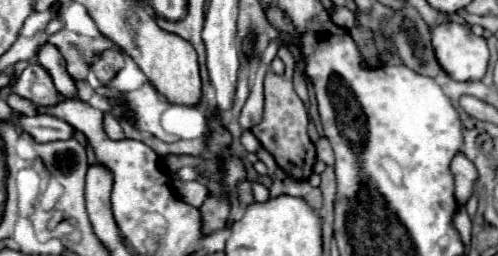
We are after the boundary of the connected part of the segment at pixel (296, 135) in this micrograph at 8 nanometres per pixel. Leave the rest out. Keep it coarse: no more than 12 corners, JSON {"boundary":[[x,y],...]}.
{"boundary":[[294,56],[284,76],[264,78],[262,120],[252,134],[296,180],[316,162],[308,114],[294,92]]}

